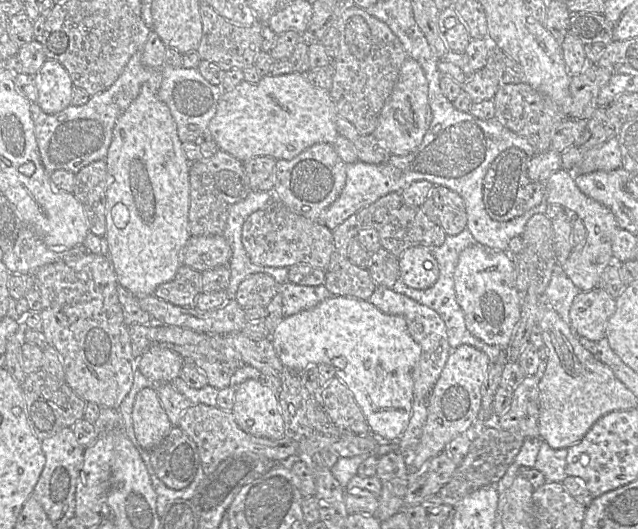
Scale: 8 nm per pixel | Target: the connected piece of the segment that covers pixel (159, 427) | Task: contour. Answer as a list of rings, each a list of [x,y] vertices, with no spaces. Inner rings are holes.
[[[152,389],[138,395],[134,423],[141,444],[152,453],[163,446],[175,427],[159,394]]]

